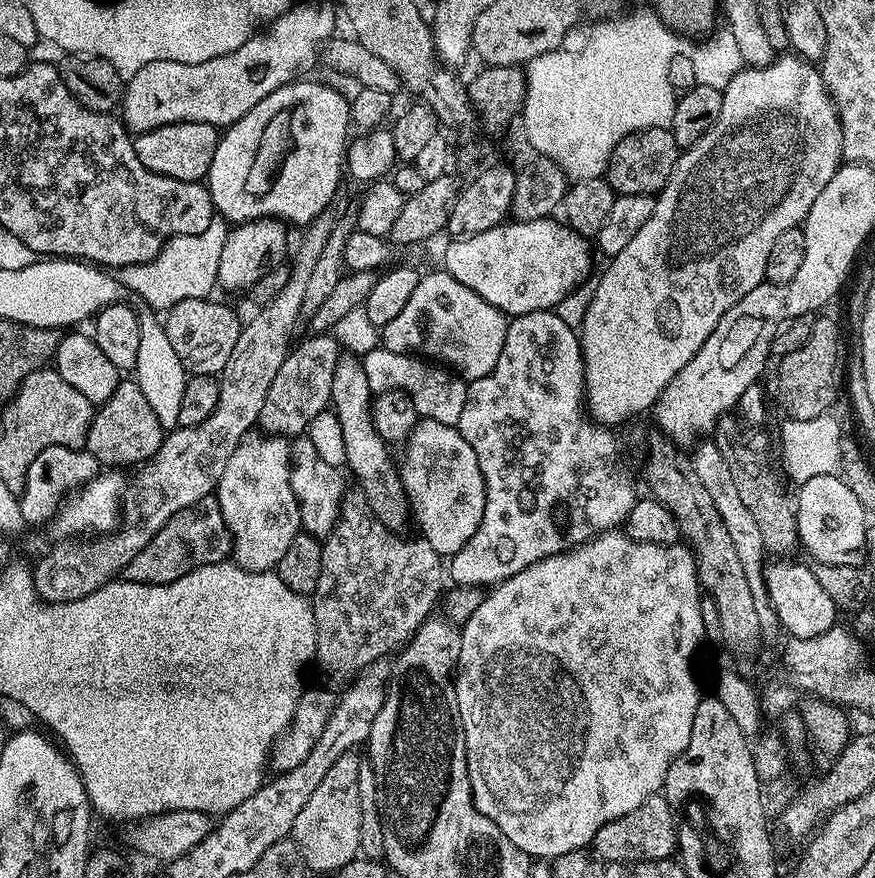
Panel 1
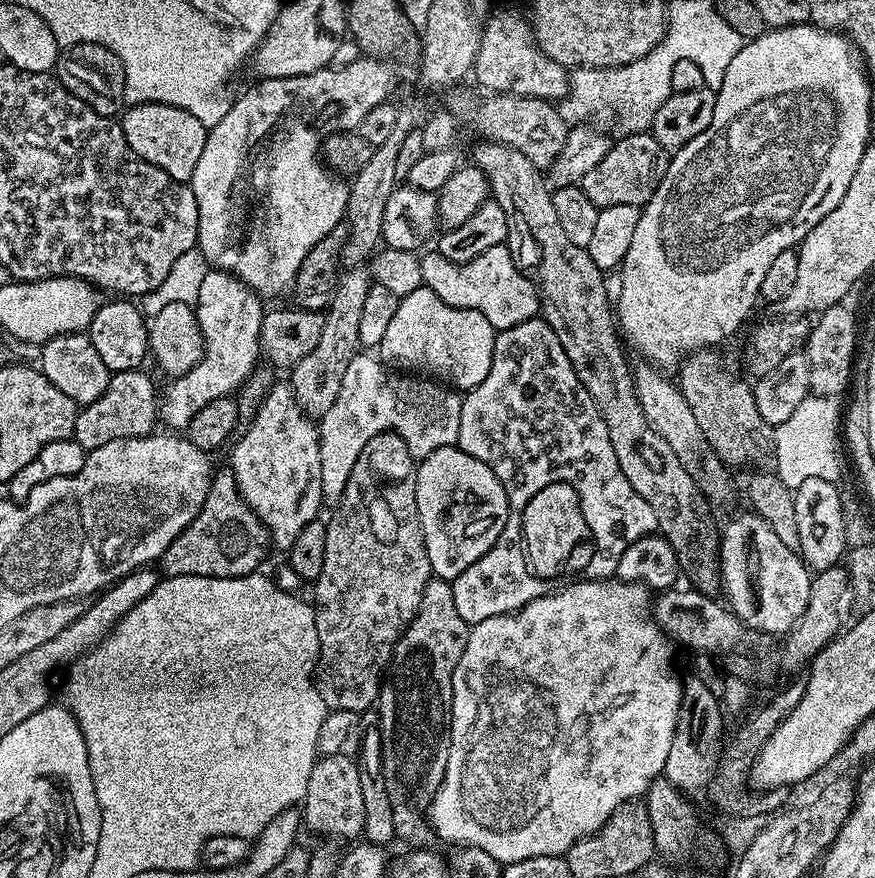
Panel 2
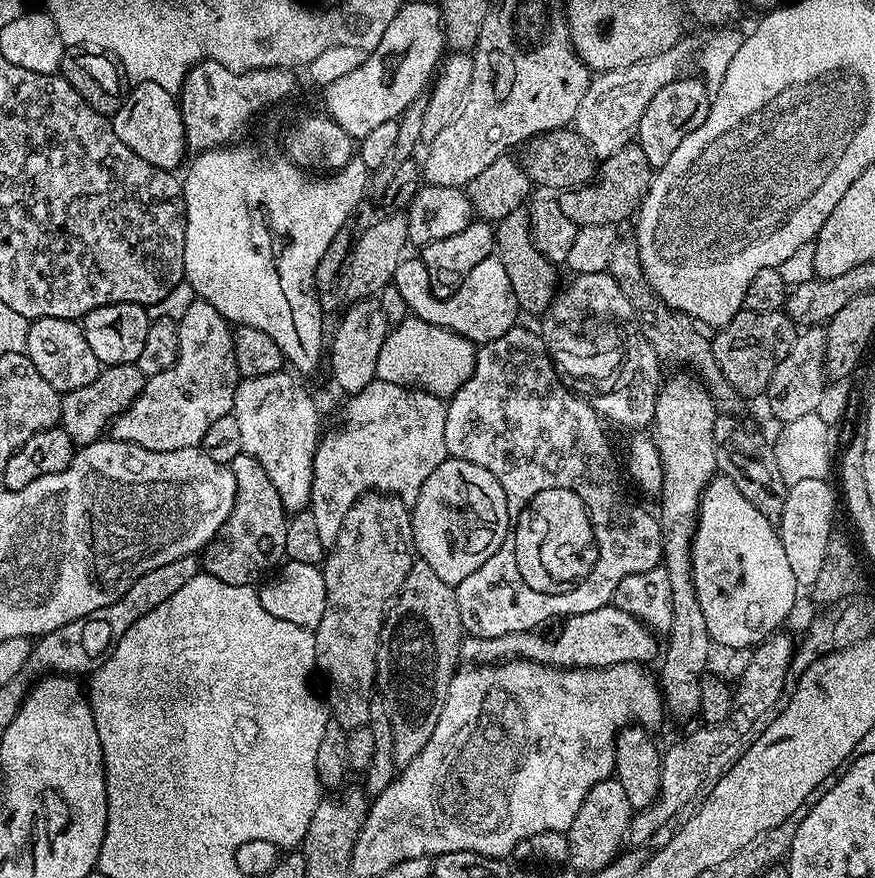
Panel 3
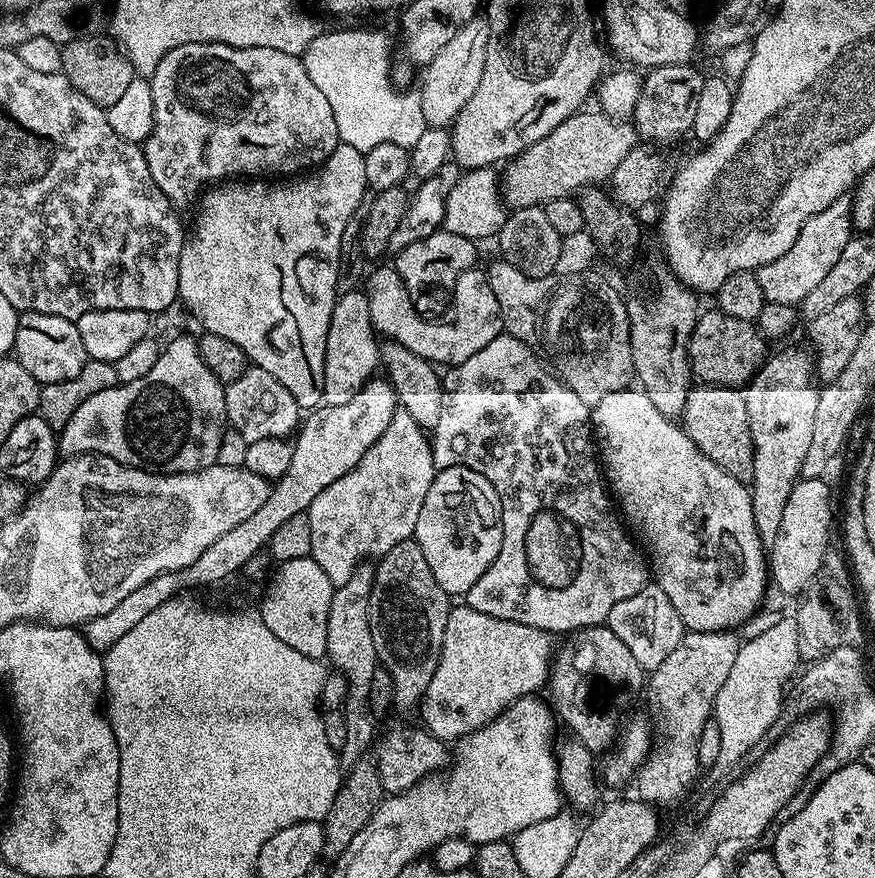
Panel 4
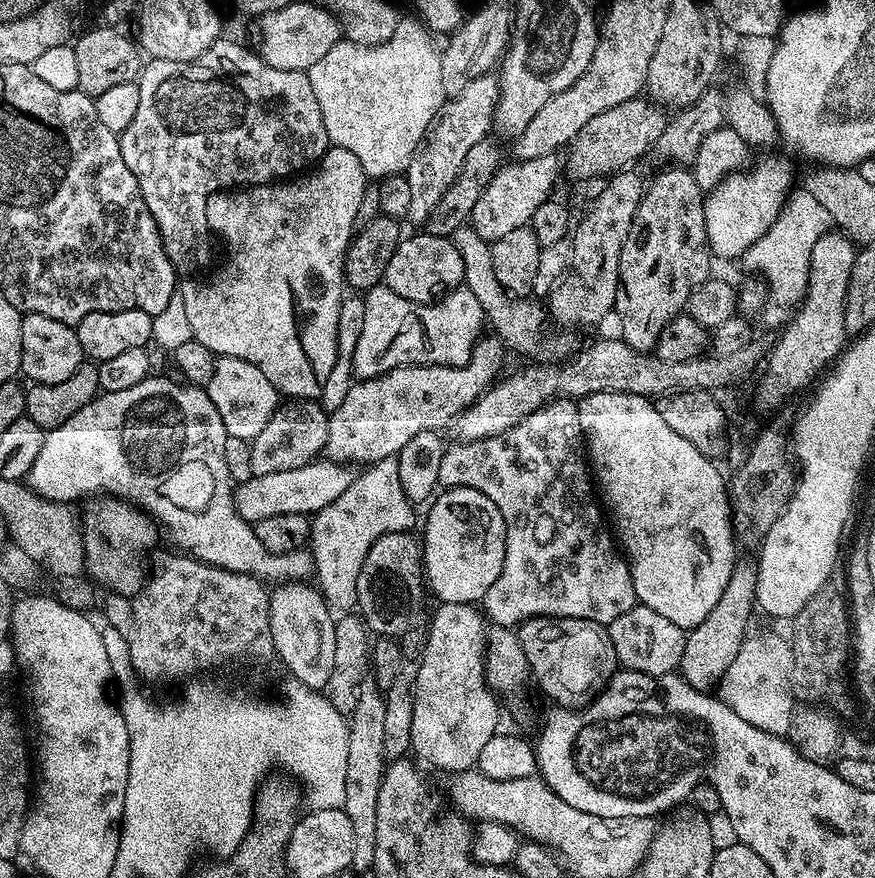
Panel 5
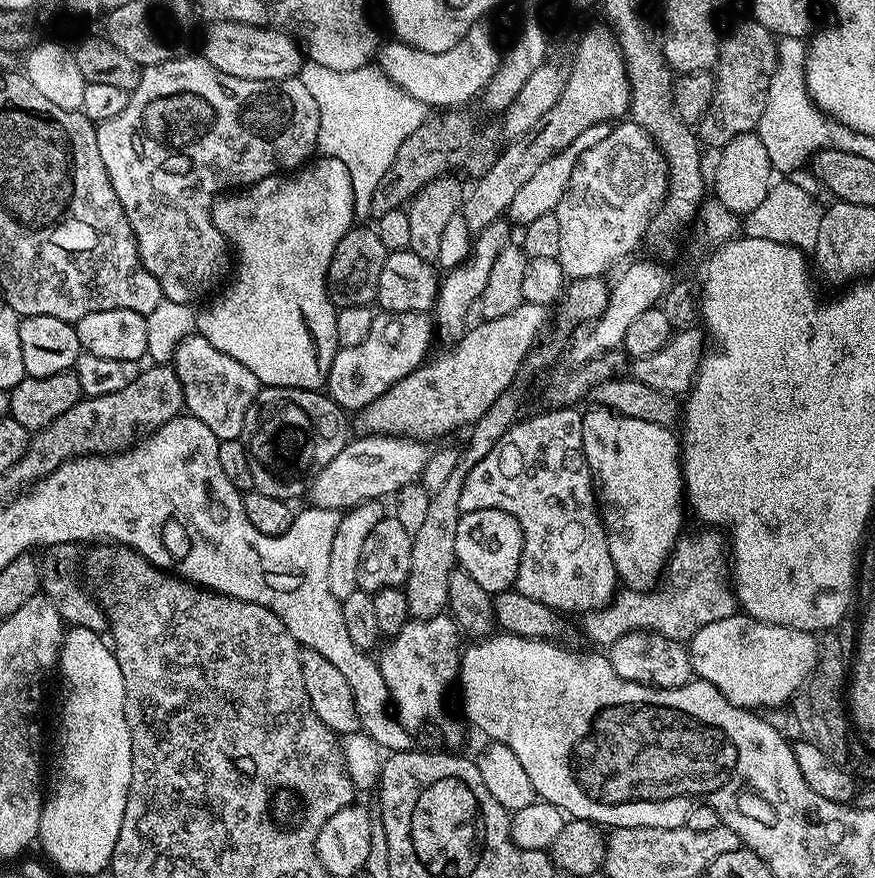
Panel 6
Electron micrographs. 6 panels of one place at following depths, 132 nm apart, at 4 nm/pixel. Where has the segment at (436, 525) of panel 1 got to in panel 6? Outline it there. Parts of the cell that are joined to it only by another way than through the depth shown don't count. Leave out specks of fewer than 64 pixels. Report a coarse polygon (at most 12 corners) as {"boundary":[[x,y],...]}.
{"boundary":[[497,508],[465,512],[456,563],[482,590],[507,592],[524,532]]}

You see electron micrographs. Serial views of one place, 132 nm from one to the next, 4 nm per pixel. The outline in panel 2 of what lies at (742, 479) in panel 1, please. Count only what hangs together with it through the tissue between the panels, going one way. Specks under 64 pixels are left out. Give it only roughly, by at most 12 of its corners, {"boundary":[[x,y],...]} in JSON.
{"boundary":[[716,350],[684,357],[678,385],[725,465],[775,465],[753,385]]}

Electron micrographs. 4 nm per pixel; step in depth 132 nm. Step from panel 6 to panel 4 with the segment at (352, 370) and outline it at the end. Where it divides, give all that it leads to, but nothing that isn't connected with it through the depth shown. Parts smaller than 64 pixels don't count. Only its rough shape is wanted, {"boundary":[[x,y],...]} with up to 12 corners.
{"boundary":[[395,267],[366,291],[381,337],[455,366],[501,335],[487,271],[466,270],[445,320],[423,320]]}

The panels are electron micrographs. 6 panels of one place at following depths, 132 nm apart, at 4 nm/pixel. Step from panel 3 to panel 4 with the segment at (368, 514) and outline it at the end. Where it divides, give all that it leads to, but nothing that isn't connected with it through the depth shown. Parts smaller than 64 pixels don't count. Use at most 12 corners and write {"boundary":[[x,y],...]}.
{"boundary":[[371,563],[335,589],[327,659],[348,683],[341,765],[377,739],[368,705],[378,667],[368,603]]}

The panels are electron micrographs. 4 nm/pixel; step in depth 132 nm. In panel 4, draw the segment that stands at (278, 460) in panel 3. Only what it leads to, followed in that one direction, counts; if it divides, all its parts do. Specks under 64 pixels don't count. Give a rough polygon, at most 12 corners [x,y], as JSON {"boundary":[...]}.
{"boundary":[[266,370],[224,389],[228,424],[248,441],[288,438],[302,409]]}

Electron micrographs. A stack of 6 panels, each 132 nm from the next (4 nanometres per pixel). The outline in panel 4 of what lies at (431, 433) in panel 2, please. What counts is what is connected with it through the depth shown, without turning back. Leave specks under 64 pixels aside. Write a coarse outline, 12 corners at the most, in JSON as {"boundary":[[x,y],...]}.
{"boundary":[[397,410],[350,474],[310,502],[333,586],[415,537],[437,471]]}

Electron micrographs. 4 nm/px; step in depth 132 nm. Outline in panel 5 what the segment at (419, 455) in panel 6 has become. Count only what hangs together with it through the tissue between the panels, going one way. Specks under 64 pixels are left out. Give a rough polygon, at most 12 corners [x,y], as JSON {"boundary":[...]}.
{"boundary":[[317,458],[235,485],[236,513],[321,512],[346,494],[349,465]]}

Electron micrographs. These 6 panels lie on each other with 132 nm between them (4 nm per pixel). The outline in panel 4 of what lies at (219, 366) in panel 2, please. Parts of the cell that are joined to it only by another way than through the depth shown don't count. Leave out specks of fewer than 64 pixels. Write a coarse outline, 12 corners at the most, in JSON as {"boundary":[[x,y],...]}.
{"boundary":[[193,337],[82,402],[68,454],[199,472],[228,424]]}

